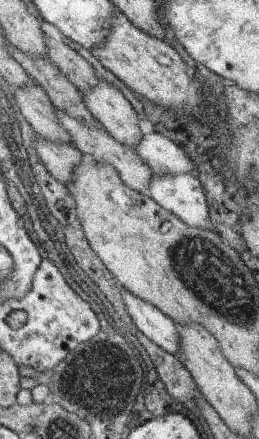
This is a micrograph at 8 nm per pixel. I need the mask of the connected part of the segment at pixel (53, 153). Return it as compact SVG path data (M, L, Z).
M36 135L34 147L46 170L63 186L71 186L75 167L86 160L78 148L73 145L65 145L65 143L41 140Z

